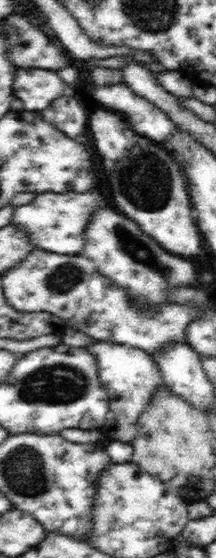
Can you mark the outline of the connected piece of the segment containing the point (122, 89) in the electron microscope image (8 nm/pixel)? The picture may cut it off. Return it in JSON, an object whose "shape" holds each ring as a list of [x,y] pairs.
{"shape":[[[125,83],[111,86],[94,86],[92,102],[109,108],[109,111],[121,113],[131,128],[145,137],[149,137],[162,146],[166,146],[168,138],[176,131],[173,121],[167,114],[156,108]]]}

